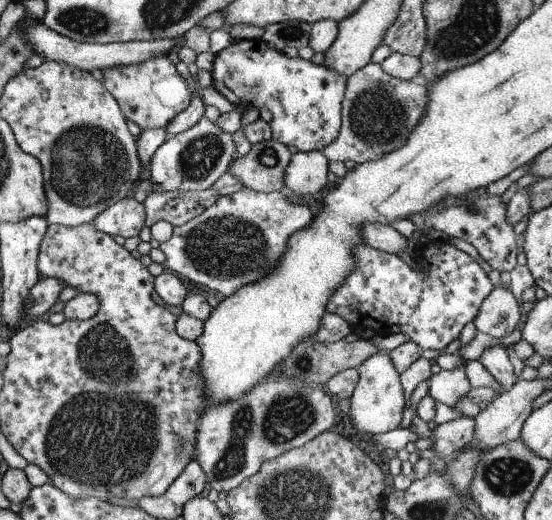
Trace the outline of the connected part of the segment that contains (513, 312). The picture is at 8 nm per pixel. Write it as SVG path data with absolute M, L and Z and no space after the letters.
M502 285L493 287L482 300L473 324L494 339L506 337L518 323L518 300Z

